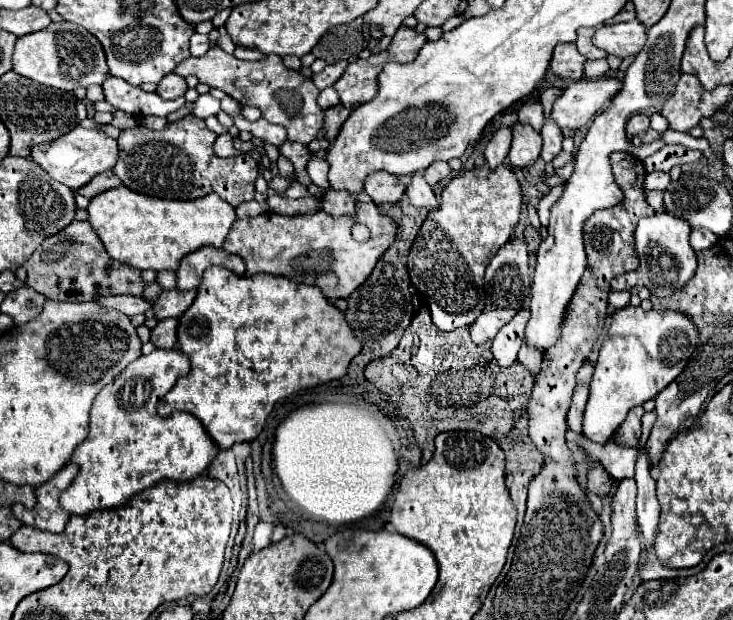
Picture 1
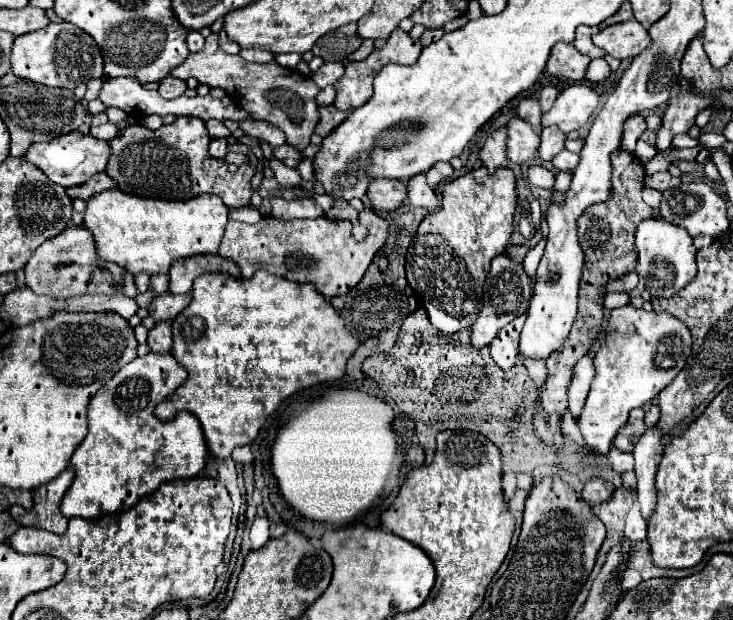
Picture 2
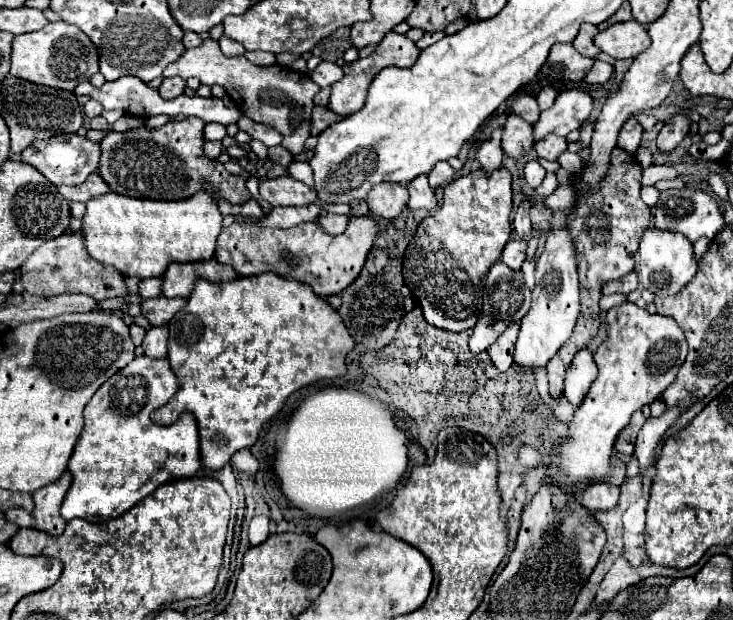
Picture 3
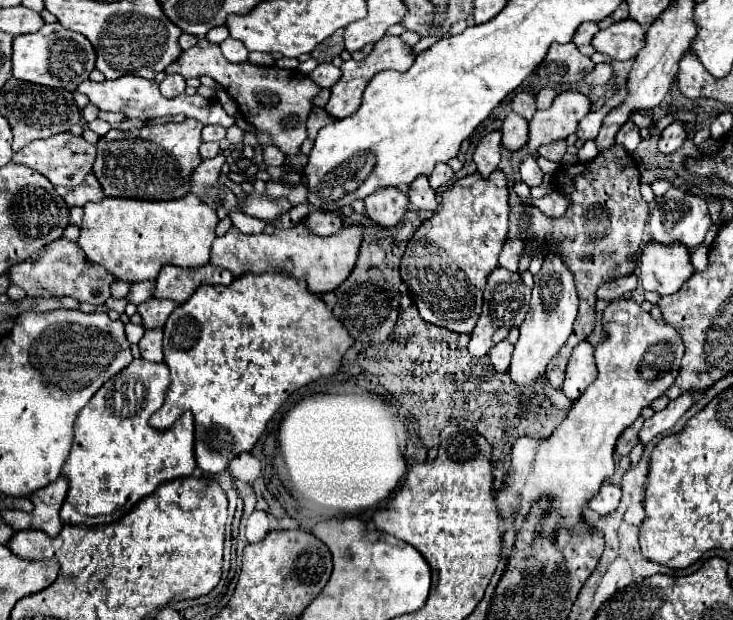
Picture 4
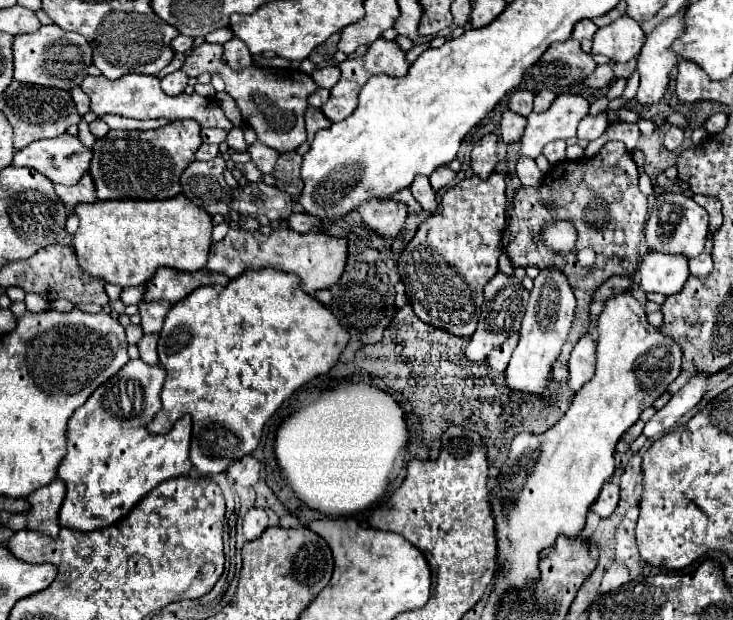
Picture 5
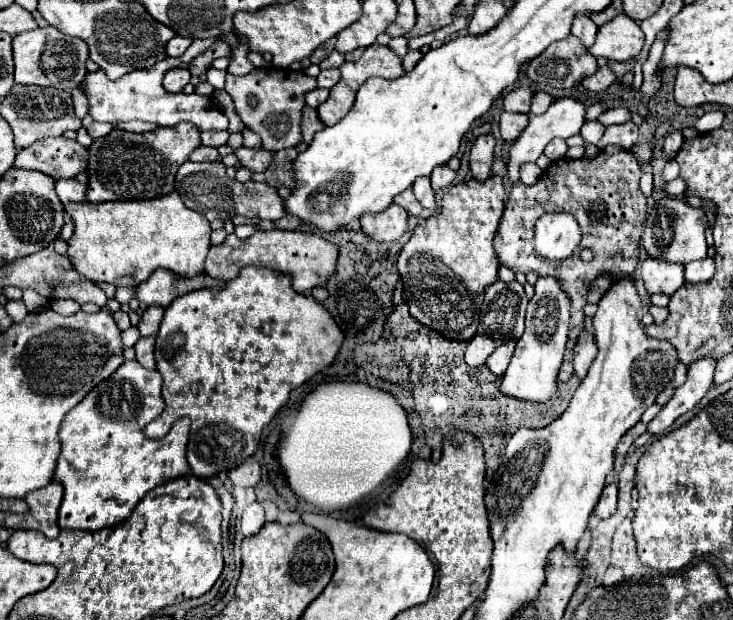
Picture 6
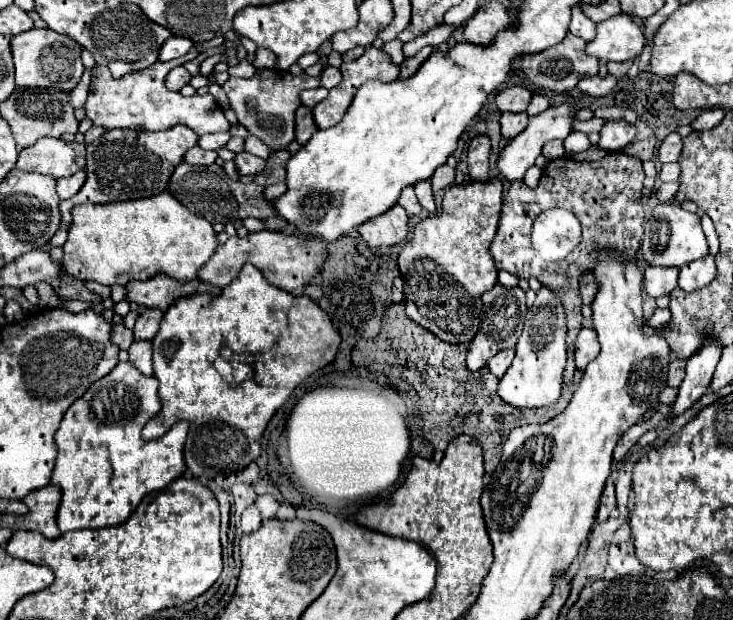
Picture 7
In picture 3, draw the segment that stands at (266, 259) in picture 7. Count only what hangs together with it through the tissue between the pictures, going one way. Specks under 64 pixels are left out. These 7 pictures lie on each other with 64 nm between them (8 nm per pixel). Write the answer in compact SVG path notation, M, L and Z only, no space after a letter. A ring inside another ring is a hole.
M352 216L348 228L338 234L326 234L316 222L302 222L294 228L260 228L254 224L238 224L224 228L216 244L216 260L234 266L238 276L256 276L262 272L276 272L284 278L310 284L322 298L340 294L358 276L378 236L378 226L372 216Z

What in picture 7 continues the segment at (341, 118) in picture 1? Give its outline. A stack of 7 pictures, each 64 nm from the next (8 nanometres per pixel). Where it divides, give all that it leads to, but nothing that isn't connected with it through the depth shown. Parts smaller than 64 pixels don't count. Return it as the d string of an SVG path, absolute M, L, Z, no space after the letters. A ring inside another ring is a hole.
M300 106L296 112L296 140L300 144L306 144L310 140L310 136L318 130L314 116L312 116L312 108L308 106Z

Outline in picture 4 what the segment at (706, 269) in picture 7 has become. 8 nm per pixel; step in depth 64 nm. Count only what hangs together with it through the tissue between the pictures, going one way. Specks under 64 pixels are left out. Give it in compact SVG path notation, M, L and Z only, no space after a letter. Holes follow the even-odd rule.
M704 242L692 250L692 264L696 270L704 270L708 266L708 246Z

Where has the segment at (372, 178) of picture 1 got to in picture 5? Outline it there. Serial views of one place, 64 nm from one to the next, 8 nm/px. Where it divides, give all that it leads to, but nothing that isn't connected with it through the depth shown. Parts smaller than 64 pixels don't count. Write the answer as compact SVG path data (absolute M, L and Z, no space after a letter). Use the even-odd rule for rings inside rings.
M374 198L366 200L358 208L362 220L370 230L380 236L394 238L404 230L406 222L406 204L394 198Z

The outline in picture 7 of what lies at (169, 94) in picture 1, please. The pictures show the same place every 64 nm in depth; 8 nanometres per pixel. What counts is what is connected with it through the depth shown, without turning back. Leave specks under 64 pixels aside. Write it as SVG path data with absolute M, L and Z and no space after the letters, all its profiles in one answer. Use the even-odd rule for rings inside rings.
M184 66L172 68L166 76L166 88L168 90L180 90L182 86L186 86L190 82L190 78L192 78L192 74Z

